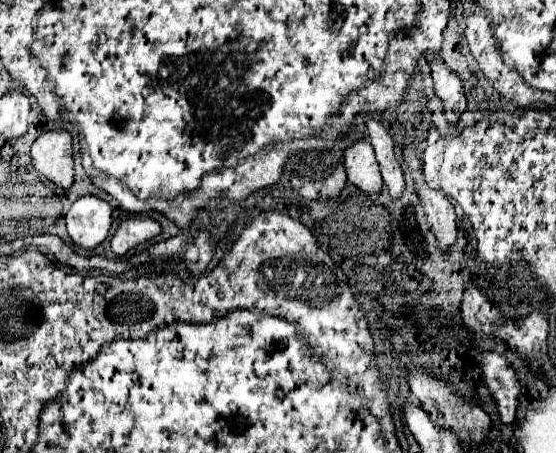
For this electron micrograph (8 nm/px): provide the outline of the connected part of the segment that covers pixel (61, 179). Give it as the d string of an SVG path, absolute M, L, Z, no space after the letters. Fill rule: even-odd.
M45 131L31 149L33 167L59 185L61 189L71 189L75 181L73 155L71 155L71 135L67 131Z

